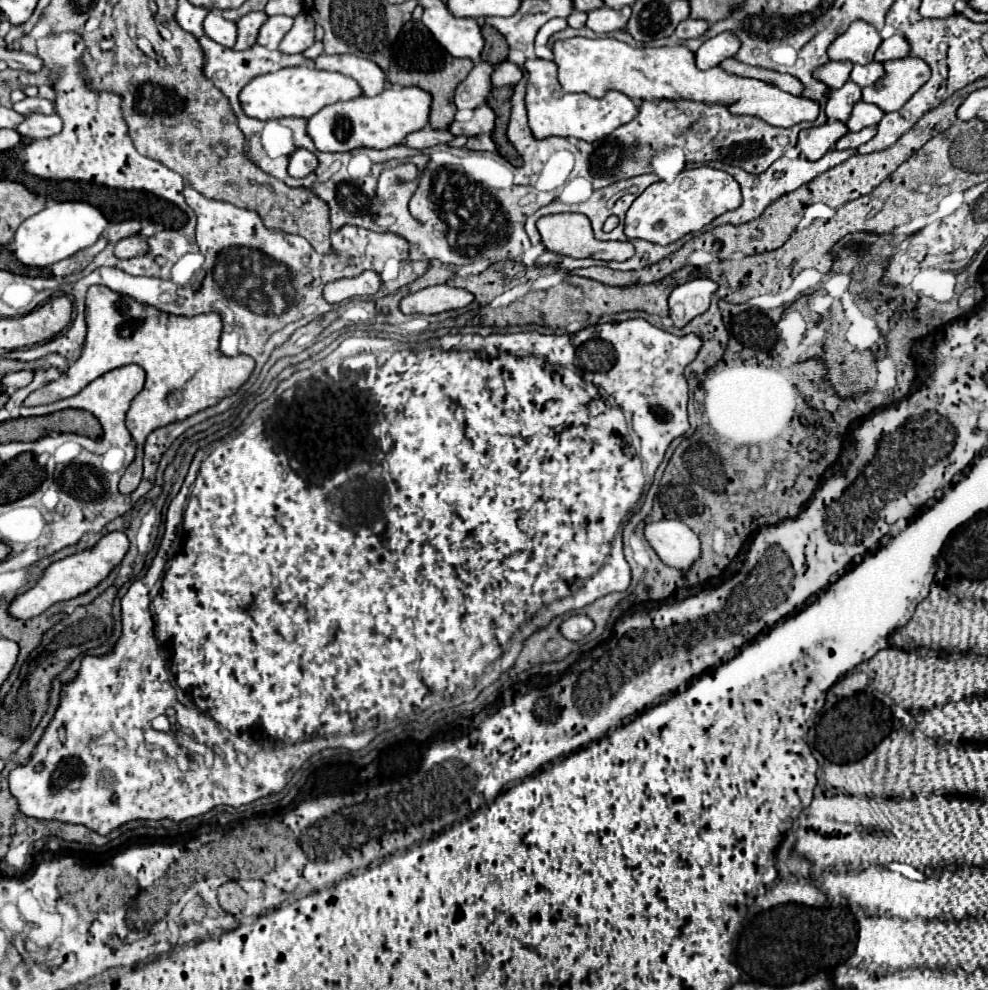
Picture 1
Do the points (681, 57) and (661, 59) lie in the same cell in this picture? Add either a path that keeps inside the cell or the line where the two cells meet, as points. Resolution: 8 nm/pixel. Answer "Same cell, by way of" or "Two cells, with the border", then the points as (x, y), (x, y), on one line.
Same cell, by way of (671, 57)

